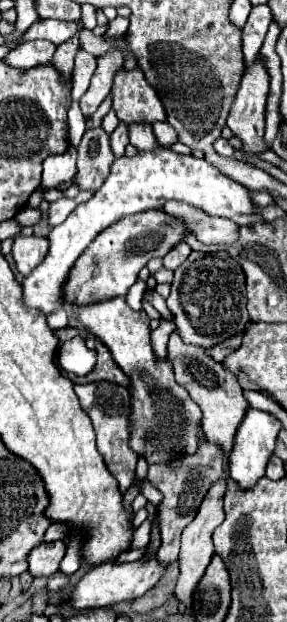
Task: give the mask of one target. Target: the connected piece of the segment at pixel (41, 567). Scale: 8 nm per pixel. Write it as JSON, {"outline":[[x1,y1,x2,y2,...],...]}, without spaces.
{"outline":[[62,540,42,542,28,556,28,564,30,564,28,572,34,578,36,576,52,576,58,570,64,554,66,554,66,544]]}

